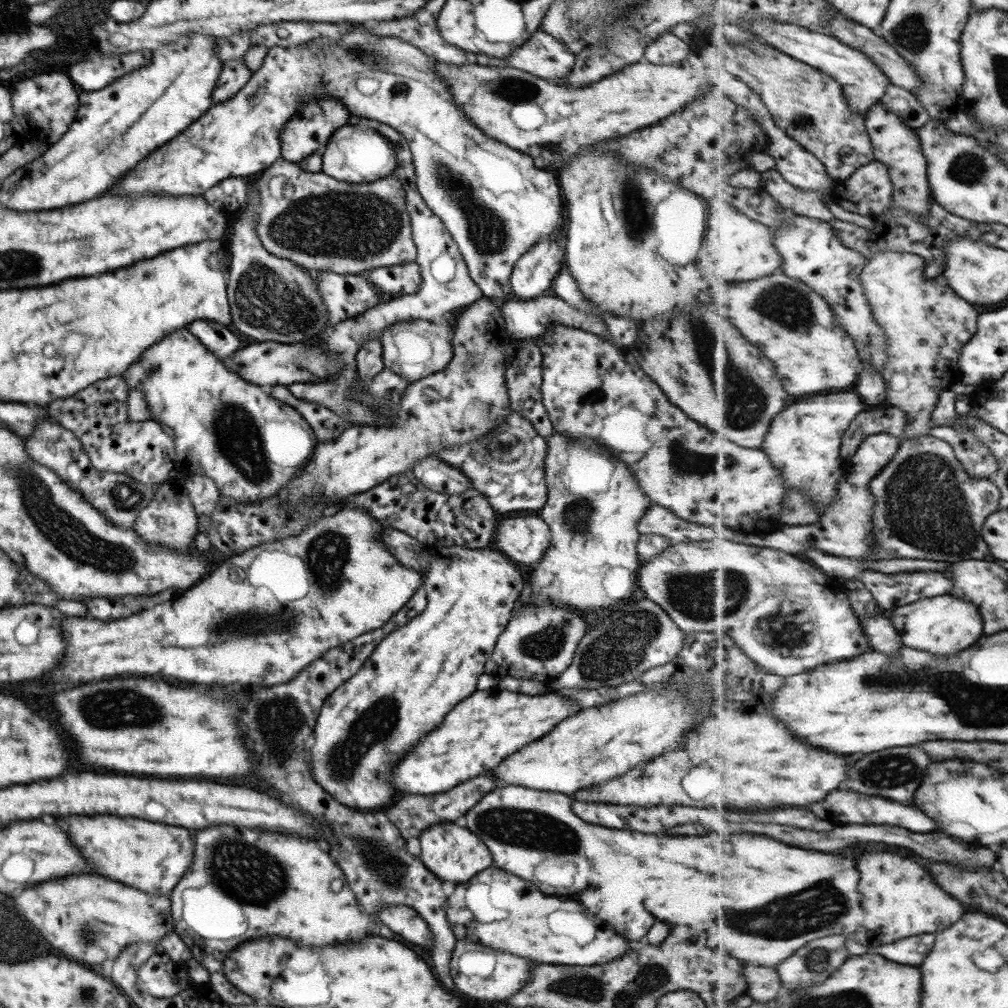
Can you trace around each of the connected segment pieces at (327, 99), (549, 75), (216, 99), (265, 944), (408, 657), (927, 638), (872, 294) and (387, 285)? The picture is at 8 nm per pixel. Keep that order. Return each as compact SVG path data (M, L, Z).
M320 96L309 99L288 118L283 128L278 132L280 156L292 163L311 154L320 153L330 134L340 126L347 124L350 112L344 104L332 96Z
M536 29L506 60L508 66L552 82L567 76L574 54L560 40Z
M231 58L222 63L215 86L211 94L211 104L219 104L229 100L235 93L243 89L249 80L251 72L244 65L241 58Z
M263 938L263 940L247 940L234 949L231 949L222 958L222 971L226 979L239 992L254 998L257 1003L272 1004L274 1001L268 996L269 984L273 978L279 974L279 958L287 952L291 952L295 946L291 940L281 940L281 938Z
M434 546L431 551L431 560L428 570L423 574L422 589L426 594L426 605L423 612L420 612L417 616L414 616L403 625L397 627L395 630L387 633L385 638L381 640L377 646L373 649L373 652L365 659L365 662L361 665L361 668L348 678L343 684L340 684L335 690L332 690L327 698L323 701L317 718L313 727L313 746L309 750L309 768L311 771L311 778L315 778L315 783L326 792L327 796L331 796L339 804L343 804L349 808L379 808L383 804L389 804L395 790L391 788L389 784L389 778L391 778L391 770L395 766L395 762L399 760L399 756L403 756L405 752L411 750L411 746L428 732L431 732L434 728L437 728L443 716L463 698L467 698L471 692L476 691L476 684L479 676L483 674L483 665L488 659L490 652L493 650L496 638L500 632L503 632L507 621L510 619L513 602L520 598L519 590L523 588L523 578L521 574L515 570L513 564L509 564L505 560L505 556L501 556L501 552L493 552L495 550L491 548L465 548L463 546Z
M950 593L897 607L891 614L891 619L902 636L904 646L926 650L943 658L955 656L958 652L979 643L979 638L985 632L985 620L978 605Z
M887 250L879 252L866 264L861 279L867 299L871 301L875 321L883 326L890 343L891 360L887 362L887 368L882 374L888 386L885 402L903 409L903 412L910 416L911 424L907 424L905 432L909 439L925 437L929 435L934 425L932 416L942 392L959 379L959 362L962 359L963 347L978 332L979 312L975 310L973 304L969 304L969 301L957 296L944 275L936 279L928 278L925 258L912 252Z
M415 261L400 265L372 268L371 270L366 270L361 273L361 275L373 285L373 288L375 288L377 292L389 294L391 298L417 293L419 285L421 284L420 270Z

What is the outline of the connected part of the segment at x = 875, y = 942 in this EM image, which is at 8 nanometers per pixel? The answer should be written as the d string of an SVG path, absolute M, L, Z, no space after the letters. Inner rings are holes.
M877 851L864 854L859 862L863 896L867 904L867 922L863 932L856 932L855 939L867 948L879 948L909 936L943 932L951 924L959 922L965 914L963 904L945 892L941 885L933 881L927 870L901 854Z

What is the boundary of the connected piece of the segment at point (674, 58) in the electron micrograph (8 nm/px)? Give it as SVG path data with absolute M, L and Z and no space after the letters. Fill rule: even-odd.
M669 31L660 34L644 48L643 58L651 64L680 64L688 57L689 46Z

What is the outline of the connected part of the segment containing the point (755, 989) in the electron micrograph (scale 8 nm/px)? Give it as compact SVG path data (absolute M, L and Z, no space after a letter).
M745 963L745 969L747 974L748 994L751 995L757 1002L771 1002L777 999L777 994L781 990L782 978L779 978L780 974L777 974L777 970L771 966L771 968L761 968L759 964Z

